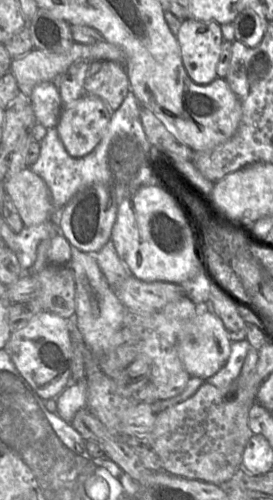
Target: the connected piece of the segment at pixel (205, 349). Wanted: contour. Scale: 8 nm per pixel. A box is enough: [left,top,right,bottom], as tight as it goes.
[178,305,231,378]

